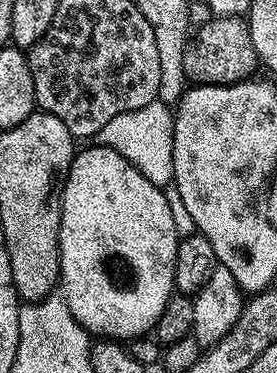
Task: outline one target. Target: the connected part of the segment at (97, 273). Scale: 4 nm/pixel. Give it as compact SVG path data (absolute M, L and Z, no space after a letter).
M90 144L87 150L79 149L74 155L70 172L66 176L66 185L62 188L62 219L60 220L60 293L66 299L68 308L72 308L72 316L83 326L86 333L97 336L102 340L127 340L126 338L138 338L141 334L149 335L154 325L160 320L160 312L164 312L164 304L175 293L174 289L174 265L176 264L176 248L178 247L179 234L176 223L172 220L171 209L165 200L163 187L152 184L148 176L141 174L138 169L120 152L101 144Z

